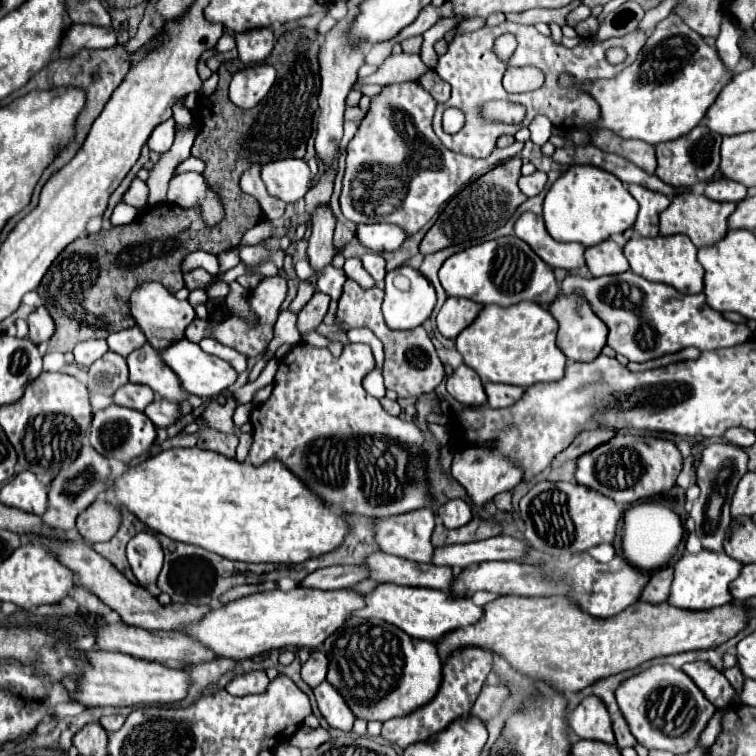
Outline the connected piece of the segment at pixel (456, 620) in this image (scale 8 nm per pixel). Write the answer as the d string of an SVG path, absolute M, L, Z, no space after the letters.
M393 583L379 585L373 593L365 595L365 607L353 615L363 619L381 619L397 625L407 635L427 641L439 641L443 635L477 623L483 617L483 609L473 603L471 597L455 597L449 591L435 591L425 587L401 587Z

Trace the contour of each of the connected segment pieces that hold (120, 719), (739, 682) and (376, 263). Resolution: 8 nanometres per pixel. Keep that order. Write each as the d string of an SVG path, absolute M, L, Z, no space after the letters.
M109 715L109 717L101 717L101 725L103 725L103 729L105 729L107 733L121 729L123 723L125 723L125 717L123 717L123 715Z
M731 667L731 669L725 669L725 677L727 677L727 681L731 683L731 687L737 691L737 693L741 693L741 689L743 689L743 673L739 671L739 667Z
M365 253L361 257L363 267L369 271L369 275L375 279L375 283L383 283L385 277L385 259L377 253Z

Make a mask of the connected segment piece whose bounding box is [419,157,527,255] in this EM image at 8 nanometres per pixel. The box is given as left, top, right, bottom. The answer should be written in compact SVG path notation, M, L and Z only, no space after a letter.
M519 157L507 159L505 163L497 165L489 173L485 173L483 177L469 183L461 193L451 197L449 203L445 205L445 209L441 211L439 219L433 223L433 227L423 237L421 247L419 247L421 255L437 253L437 251L441 251L449 245L479 239L479 237L489 235L491 231L499 229L501 225L505 225L507 219L513 215L513 211L527 199L517 187L517 179L521 177L519 169L521 169L521 159Z

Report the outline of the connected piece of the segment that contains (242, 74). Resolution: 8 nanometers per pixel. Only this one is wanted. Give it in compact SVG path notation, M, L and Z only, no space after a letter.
M268 64L239 69L231 79L229 99L241 109L251 109L268 94L275 81L276 70Z

